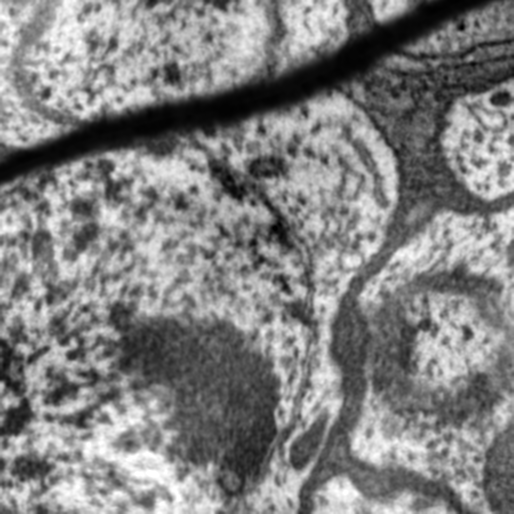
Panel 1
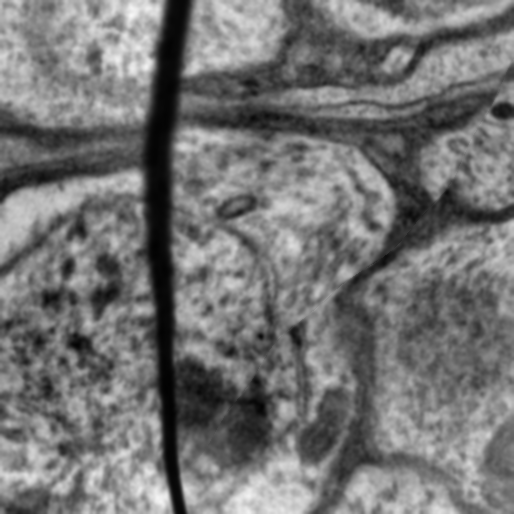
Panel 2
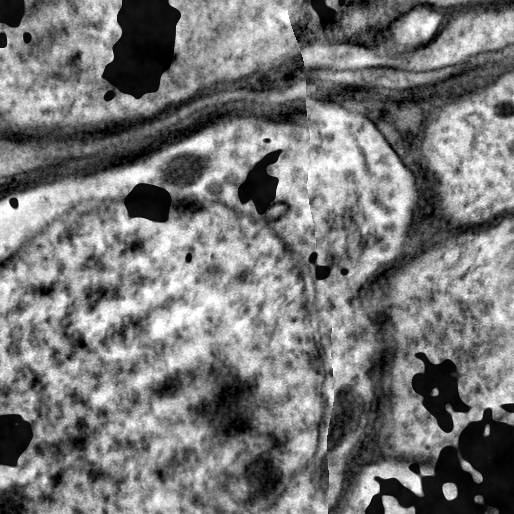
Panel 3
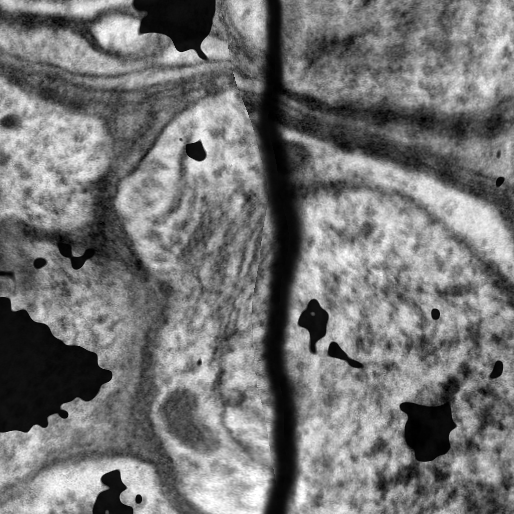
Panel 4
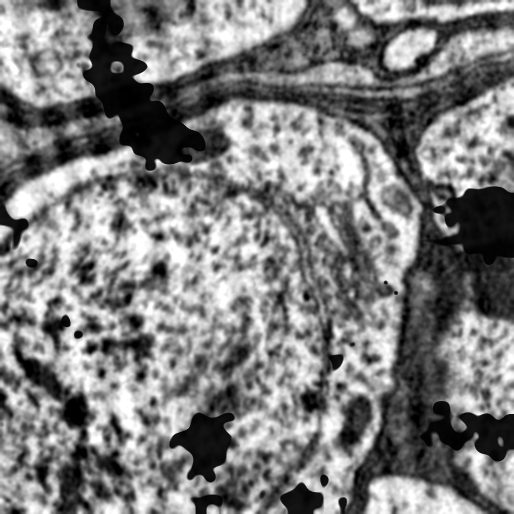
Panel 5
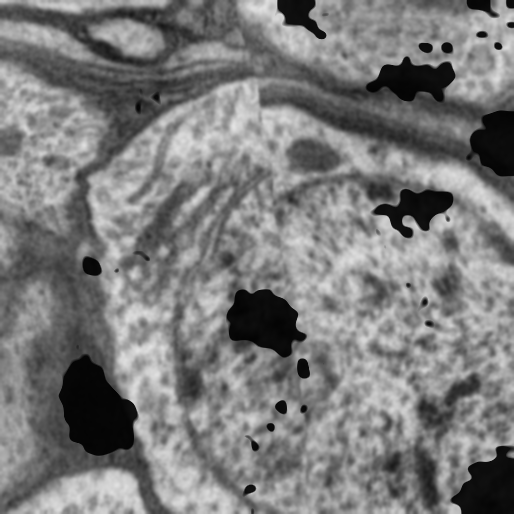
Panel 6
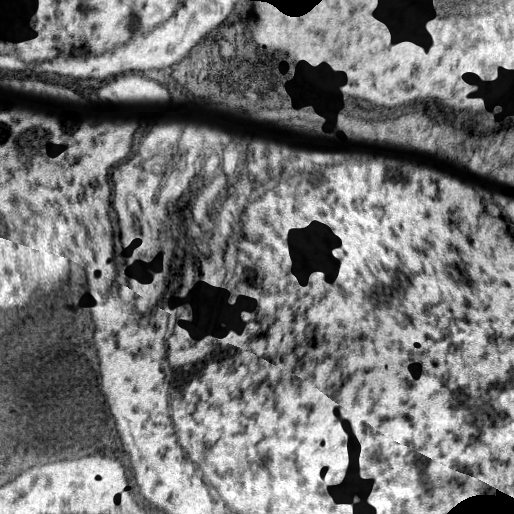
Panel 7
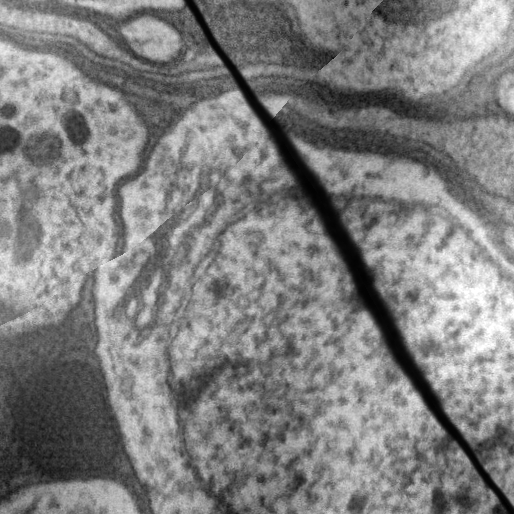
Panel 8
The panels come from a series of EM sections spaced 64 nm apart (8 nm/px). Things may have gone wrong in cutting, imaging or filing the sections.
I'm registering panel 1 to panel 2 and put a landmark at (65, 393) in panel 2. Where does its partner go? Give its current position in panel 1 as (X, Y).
(26, 355)

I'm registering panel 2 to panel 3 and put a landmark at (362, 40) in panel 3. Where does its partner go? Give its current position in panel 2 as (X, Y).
(343, 81)

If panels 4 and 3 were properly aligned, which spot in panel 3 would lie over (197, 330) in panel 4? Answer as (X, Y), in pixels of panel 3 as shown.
(347, 321)

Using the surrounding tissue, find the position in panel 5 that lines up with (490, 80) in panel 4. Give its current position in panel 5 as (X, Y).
(16, 86)

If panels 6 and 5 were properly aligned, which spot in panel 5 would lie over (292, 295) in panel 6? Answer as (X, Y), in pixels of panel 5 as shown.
(233, 294)

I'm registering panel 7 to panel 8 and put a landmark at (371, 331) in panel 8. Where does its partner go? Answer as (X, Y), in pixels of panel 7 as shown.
(390, 334)

